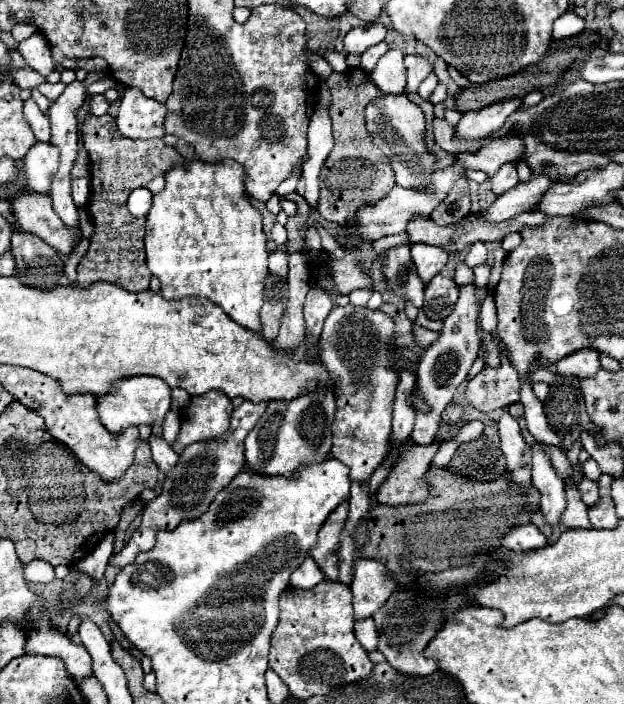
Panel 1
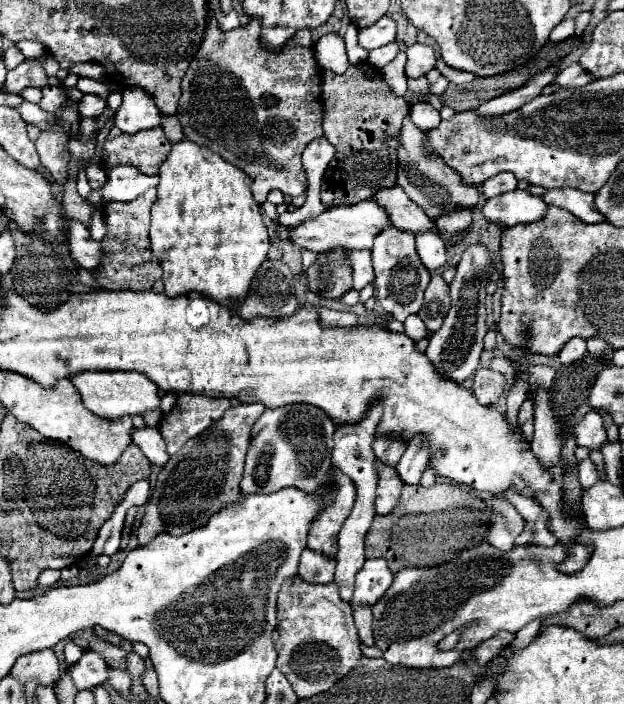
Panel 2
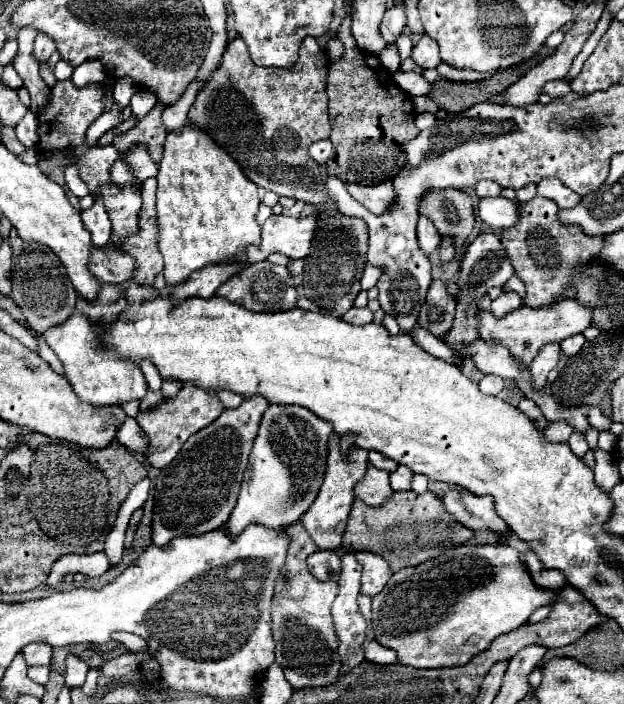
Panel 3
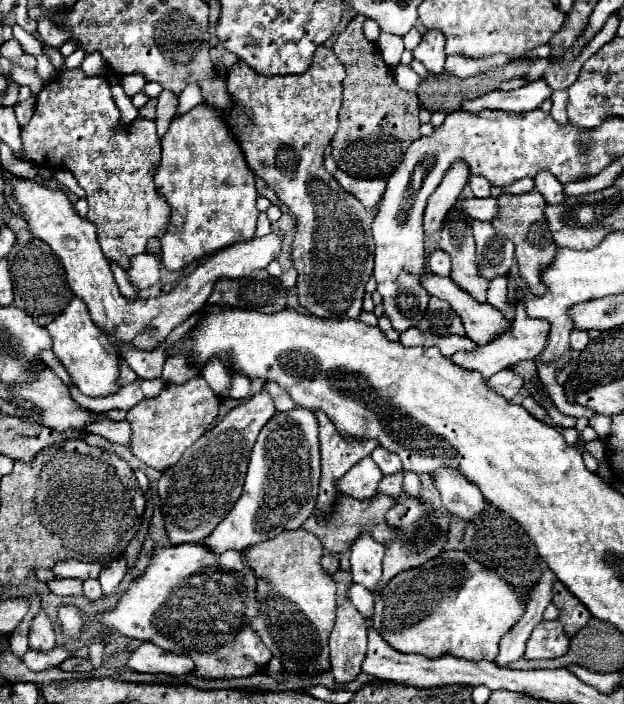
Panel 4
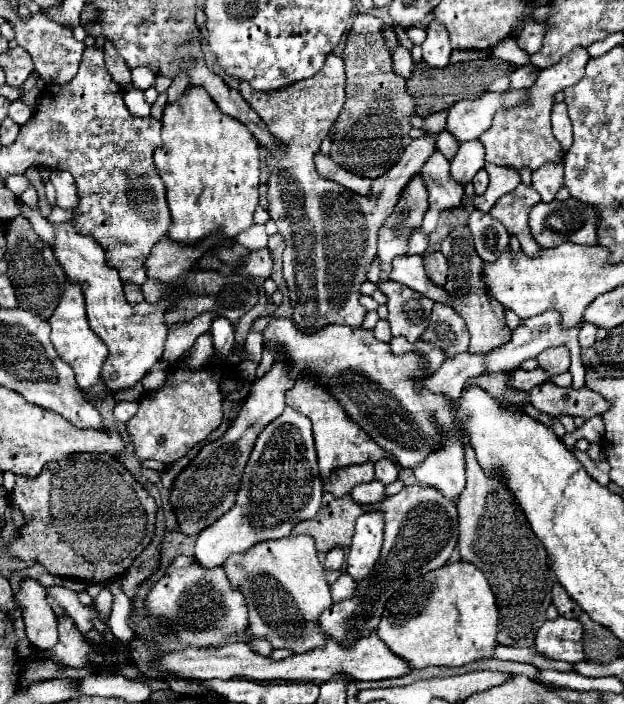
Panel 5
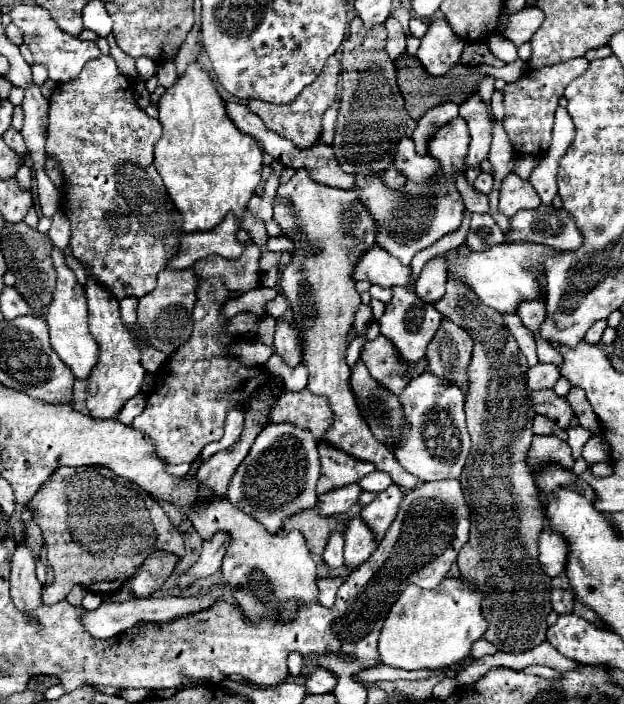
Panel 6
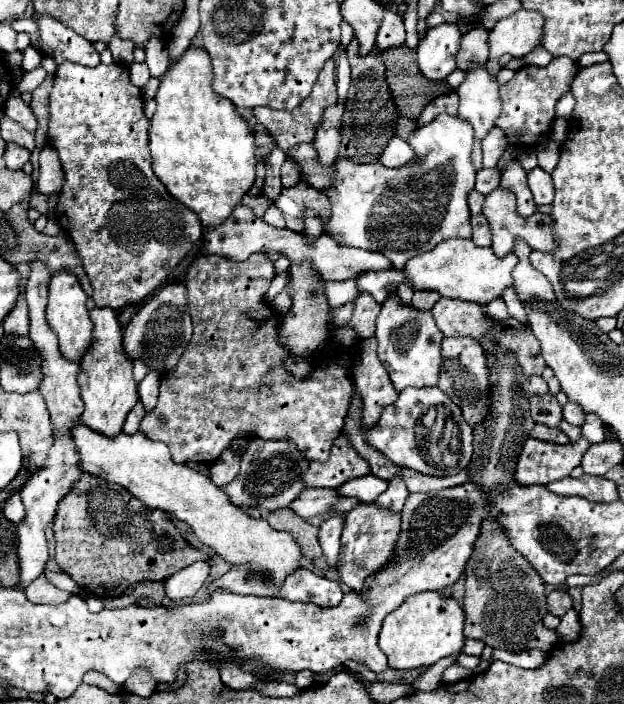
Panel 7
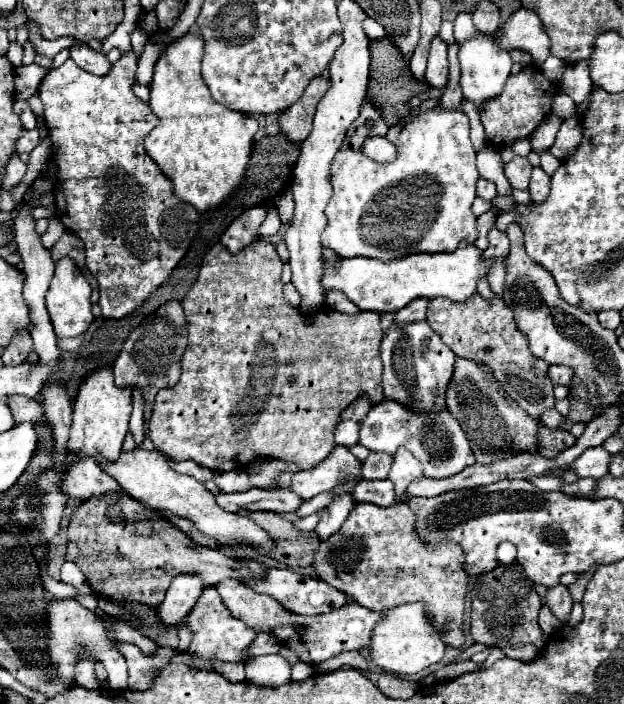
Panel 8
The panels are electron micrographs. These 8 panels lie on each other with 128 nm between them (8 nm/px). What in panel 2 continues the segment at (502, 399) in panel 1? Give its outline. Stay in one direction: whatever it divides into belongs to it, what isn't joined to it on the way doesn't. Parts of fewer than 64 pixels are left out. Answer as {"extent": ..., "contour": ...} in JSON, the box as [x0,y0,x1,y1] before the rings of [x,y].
{"extent":[472,368,506,406],"contour":[[[482,368],[474,376],[472,392],[482,406],[494,406],[506,394],[506,378],[500,372]]]}

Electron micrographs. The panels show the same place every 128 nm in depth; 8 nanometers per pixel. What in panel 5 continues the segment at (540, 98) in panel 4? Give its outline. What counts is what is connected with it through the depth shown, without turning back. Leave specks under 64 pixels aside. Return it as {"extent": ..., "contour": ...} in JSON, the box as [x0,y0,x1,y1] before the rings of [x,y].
{"extent":[446,90,530,142],"contour":[[[512,90],[500,94],[484,92],[476,100],[460,100],[448,110],[446,128],[460,142],[474,140],[490,128],[490,120],[498,110],[510,110],[528,100],[530,100],[528,90]]]}

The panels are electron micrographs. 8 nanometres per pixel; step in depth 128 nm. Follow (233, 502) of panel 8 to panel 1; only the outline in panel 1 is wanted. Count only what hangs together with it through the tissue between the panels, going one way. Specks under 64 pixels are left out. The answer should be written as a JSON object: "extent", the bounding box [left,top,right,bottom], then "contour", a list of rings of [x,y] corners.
{"extent":[412,286,480,444],"contour":[[[462,286],[460,288],[460,298],[454,306],[454,312],[444,320],[444,328],[440,332],[440,338],[426,350],[422,360],[418,362],[416,374],[418,374],[418,390],[420,398],[428,404],[428,410],[416,410],[416,422],[412,430],[414,444],[430,444],[436,438],[438,422],[444,412],[444,408],[450,404],[454,390],[466,380],[466,374],[472,366],[472,362],[478,356],[478,346],[480,346],[480,336],[478,336],[478,302],[474,296],[474,286]]]}

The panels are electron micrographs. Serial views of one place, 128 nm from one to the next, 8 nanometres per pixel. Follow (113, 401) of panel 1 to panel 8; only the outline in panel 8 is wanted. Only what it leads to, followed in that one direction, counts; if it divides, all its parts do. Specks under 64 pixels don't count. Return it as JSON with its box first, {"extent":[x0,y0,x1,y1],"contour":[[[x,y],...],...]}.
{"extent":[46,257,92,338],"contour":[[[68,257],[60,259],[55,266],[54,277],[46,294],[46,308],[50,312],[50,320],[58,338],[74,338],[88,330],[92,324],[92,288],[87,279],[78,270],[74,261]]]}

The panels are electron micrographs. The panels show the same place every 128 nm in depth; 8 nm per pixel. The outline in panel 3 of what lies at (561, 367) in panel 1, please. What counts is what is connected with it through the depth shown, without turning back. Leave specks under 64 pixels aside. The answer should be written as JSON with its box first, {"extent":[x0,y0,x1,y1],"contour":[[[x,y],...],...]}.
{"extent":[560,334,586,356],"contour":[[[576,334],[576,336],[570,336],[570,338],[564,338],[560,342],[560,348],[562,348],[562,354],[564,356],[574,356],[582,346],[584,346],[586,338],[582,334]]]}

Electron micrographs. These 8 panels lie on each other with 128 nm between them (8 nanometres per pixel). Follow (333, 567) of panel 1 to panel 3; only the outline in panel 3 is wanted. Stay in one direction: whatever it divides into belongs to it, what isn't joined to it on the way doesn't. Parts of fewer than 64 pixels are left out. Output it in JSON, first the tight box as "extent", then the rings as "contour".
{"extent":[300,434,368,550],"contour":[[[338,434],[332,436],[332,440],[328,442],[328,464],[326,464],[324,484],[322,484],[314,504],[300,518],[304,528],[308,530],[308,534],[312,536],[314,544],[320,550],[336,550],[336,548],[340,548],[342,534],[344,534],[344,528],[346,528],[346,520],[348,520],[348,514],[350,514],[354,498],[356,498],[354,496],[354,486],[364,478],[366,466],[368,466],[368,450],[356,448],[356,452],[352,452],[352,460],[348,460],[348,464],[344,464],[344,456],[340,456]]]}

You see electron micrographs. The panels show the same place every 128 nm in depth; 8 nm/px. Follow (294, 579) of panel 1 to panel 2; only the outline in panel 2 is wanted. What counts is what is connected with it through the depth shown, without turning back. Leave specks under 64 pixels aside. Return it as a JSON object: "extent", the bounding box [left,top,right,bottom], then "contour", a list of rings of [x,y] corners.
{"extent":[298,550,334,584],"contour":[[[304,550],[300,558],[298,576],[308,584],[326,584],[334,578],[334,560],[328,560],[326,556],[320,556],[312,550]]]}

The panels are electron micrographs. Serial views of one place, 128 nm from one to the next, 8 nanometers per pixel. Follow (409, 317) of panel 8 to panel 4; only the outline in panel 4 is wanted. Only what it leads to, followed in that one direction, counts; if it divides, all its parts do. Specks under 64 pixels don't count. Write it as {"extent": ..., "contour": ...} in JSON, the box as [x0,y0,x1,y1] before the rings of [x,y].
{"extent":[428,250,450,276],"contour":[[[436,250],[430,258],[428,258],[428,270],[438,274],[438,276],[450,276],[450,256],[444,250]]]}

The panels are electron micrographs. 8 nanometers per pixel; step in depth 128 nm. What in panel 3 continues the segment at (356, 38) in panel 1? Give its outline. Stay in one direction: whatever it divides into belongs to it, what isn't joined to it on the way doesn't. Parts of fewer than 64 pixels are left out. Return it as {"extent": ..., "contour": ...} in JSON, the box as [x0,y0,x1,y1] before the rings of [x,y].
{"extent":[380,6,406,44],"contour":[[[394,6],[394,8],[386,10],[386,14],[384,14],[382,24],[380,24],[380,34],[388,44],[392,44],[398,40],[404,26],[406,26],[404,6]]]}

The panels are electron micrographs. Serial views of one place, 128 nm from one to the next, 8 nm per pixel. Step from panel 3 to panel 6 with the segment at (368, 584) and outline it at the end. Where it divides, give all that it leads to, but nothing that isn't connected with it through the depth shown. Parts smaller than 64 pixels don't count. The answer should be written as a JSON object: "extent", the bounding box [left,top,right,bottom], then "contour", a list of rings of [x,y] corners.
{"extent":[360,484,404,544],"contour":[[[392,484],[388,490],[384,490],[382,494],[378,494],[378,498],[374,502],[370,502],[368,506],[362,508],[360,518],[366,522],[366,526],[374,534],[376,544],[382,542],[388,526],[392,524],[402,496],[404,496],[402,490],[396,484]]]}

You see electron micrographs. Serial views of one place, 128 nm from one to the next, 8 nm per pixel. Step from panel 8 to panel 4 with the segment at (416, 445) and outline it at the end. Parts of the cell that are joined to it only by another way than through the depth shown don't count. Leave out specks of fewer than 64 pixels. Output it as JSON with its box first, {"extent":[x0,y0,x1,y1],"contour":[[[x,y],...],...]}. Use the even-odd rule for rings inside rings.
{"extent":[430,304,550,522],"contour":[[[516,304],[516,318],[514,318],[512,330],[508,334],[504,334],[500,340],[494,340],[488,346],[478,348],[476,352],[456,352],[452,356],[452,362],[458,364],[460,368],[480,371],[484,379],[487,380],[492,374],[504,370],[510,364],[516,364],[516,362],[522,360],[534,360],[536,354],[544,348],[544,342],[548,340],[548,332],[550,332],[550,324],[546,320],[530,318],[526,314],[526,306],[524,304]],[[436,472],[430,474],[434,478],[434,484],[442,496],[442,504],[450,516],[456,516],[460,520],[470,522],[486,508],[486,498],[480,494],[476,484],[464,480],[460,472]]]}

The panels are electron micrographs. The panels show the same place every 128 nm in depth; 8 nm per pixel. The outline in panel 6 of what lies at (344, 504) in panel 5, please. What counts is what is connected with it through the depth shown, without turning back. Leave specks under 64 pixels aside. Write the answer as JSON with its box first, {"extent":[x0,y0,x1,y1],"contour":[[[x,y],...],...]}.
{"extent":[280,508,348,554],"contour":[[[316,508],[308,510],[308,512],[298,512],[296,516],[290,516],[284,522],[284,528],[280,528],[282,534],[288,534],[292,530],[300,530],[308,542],[308,548],[312,554],[322,554],[328,538],[332,532],[340,532],[344,534],[348,528],[348,520],[340,520],[334,516],[320,516],[316,512]]]}

